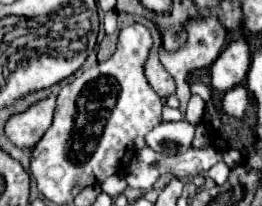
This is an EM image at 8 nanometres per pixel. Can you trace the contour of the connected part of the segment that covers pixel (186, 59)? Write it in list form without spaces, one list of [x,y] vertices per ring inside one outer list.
[[[204,16],[200,20],[188,20],[188,22],[184,22],[182,28],[186,30],[184,44],[176,52],[168,52],[168,50],[164,50],[164,46],[160,46],[160,62],[176,82],[176,96],[180,102],[179,110],[183,114],[191,98],[190,86],[188,86],[188,80],[186,80],[188,74],[192,70],[198,70],[198,68],[208,68],[216,62],[216,58],[222,52],[222,46],[226,42],[228,32],[222,26],[222,22],[218,20],[218,16]]]

